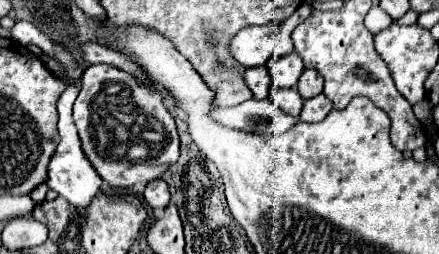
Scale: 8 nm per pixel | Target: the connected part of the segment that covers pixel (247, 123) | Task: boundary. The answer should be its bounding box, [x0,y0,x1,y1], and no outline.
[214,99,298,133]

